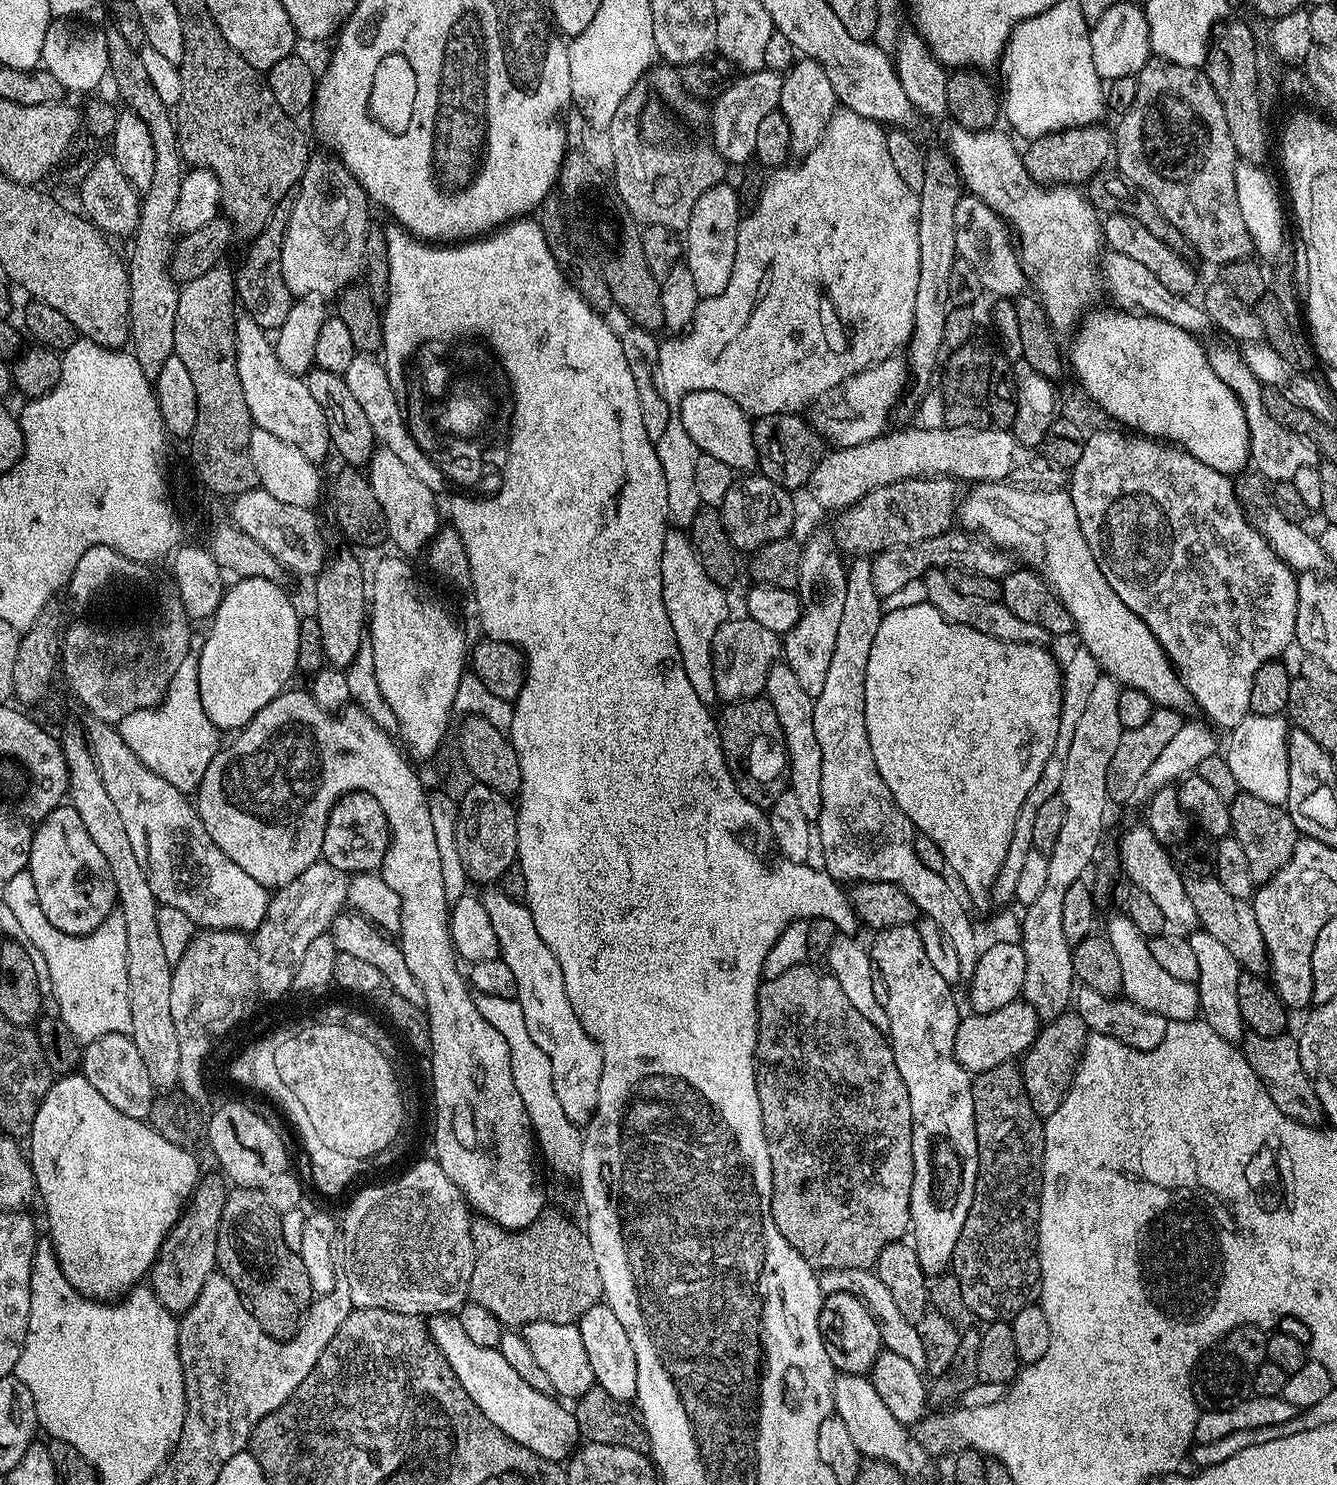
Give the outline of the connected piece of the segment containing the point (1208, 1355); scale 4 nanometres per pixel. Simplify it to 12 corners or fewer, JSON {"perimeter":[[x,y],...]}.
{"perimeter":[[1235,1328],[1196,1365],[1201,1409],[1229,1408],[1252,1392],[1266,1363],[1265,1329]]}

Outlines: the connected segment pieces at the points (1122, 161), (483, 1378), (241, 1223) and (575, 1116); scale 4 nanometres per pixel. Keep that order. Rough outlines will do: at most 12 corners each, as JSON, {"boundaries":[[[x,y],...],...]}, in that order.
{"boundaries":[[[1149,59],[1114,164],[1208,264],[1253,255],[1201,69]],[[453,1313],[428,1332],[486,1418],[539,1457],[567,1461],[575,1413],[475,1345]],[[261,1189],[222,1206],[219,1271],[270,1336],[314,1299]],[[483,893],[526,1030],[570,1122],[598,1106],[602,1054],[527,903]]]}

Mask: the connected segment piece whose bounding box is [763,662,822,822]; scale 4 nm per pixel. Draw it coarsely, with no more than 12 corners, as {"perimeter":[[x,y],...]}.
{"perimeter":[[783,662],[763,695],[786,738],[790,790],[808,821],[822,814],[814,698]]}

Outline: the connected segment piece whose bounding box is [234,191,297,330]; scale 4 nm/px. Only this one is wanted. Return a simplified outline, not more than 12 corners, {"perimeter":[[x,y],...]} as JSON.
{"perimeter":[[287,192],[234,268],[239,303],[279,330],[294,297],[282,242],[297,193]]}

